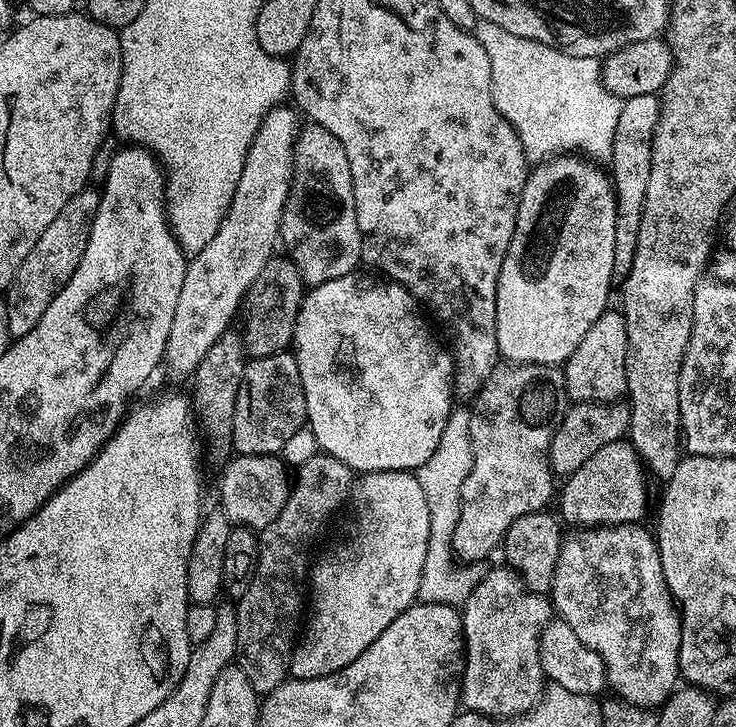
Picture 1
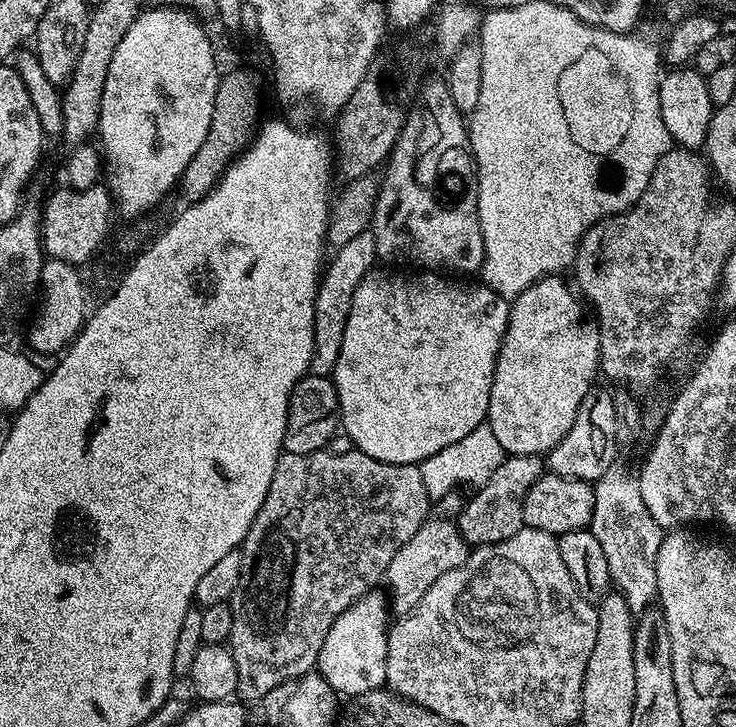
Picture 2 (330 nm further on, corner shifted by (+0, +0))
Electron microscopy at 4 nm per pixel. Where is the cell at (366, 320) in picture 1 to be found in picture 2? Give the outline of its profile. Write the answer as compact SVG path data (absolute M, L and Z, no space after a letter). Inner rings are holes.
M377 267L367 272L358 282L358 290L354 290L354 302L350 302L350 318L346 318L346 334L342 334L342 350L338 350L338 362L330 377L338 394L340 407L340 428L353 440L355 451L365 452L370 458L378 458L391 464L414 464L438 454L438 450L446 450L450 442L458 442L458 438L466 438L470 430L485 423L490 406L490 386L494 382L496 359L506 334L508 325L509 301L494 290L490 290L483 282L477 284L455 284L455 279L432 270L396 270L387 272Z

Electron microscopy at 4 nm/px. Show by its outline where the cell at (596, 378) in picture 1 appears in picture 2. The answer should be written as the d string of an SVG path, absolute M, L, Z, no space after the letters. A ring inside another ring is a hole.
M600 386L593 387L592 391L582 398L582 406L578 406L578 414L574 418L574 426L547 453L546 468L549 473L574 478L575 480L586 480L595 482L600 480L612 465L617 463L616 443L617 419L615 418L615 398L611 391Z

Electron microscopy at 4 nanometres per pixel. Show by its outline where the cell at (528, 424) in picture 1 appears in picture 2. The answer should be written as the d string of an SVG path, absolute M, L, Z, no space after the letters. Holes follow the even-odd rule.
M453 494L443 496L435 505L434 511L428 515L418 526L418 531L414 533L414 538L390 558L390 566L384 572L386 595L390 601L390 612L393 617L408 616L422 602L422 594L446 574L446 570L454 570L454 566L462 566L466 562L470 551L470 545L464 541L464 536L460 532L457 520L462 509L462 500L459 495Z

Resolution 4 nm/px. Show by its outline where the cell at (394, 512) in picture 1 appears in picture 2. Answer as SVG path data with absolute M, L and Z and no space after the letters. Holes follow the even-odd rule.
M373 590L350 605L330 626L330 634L326 634L326 642L322 642L320 656L316 660L316 668L322 678L333 690L344 698L361 696L372 692L375 688L384 688L386 684L386 646L390 627L390 601L383 591Z

